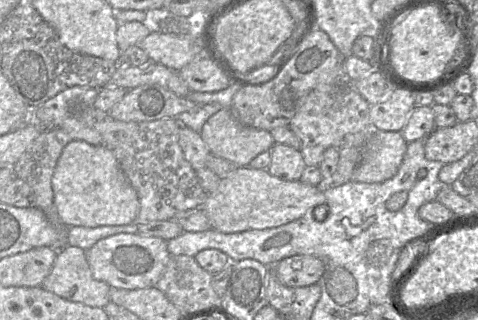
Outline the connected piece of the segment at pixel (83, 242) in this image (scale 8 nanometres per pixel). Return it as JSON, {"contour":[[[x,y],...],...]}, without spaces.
{"contour":[[[138,223],[121,226],[100,226],[89,228],[84,226],[68,227],[67,245],[79,247],[83,250],[90,249],[99,240],[121,233],[137,233]]]}

